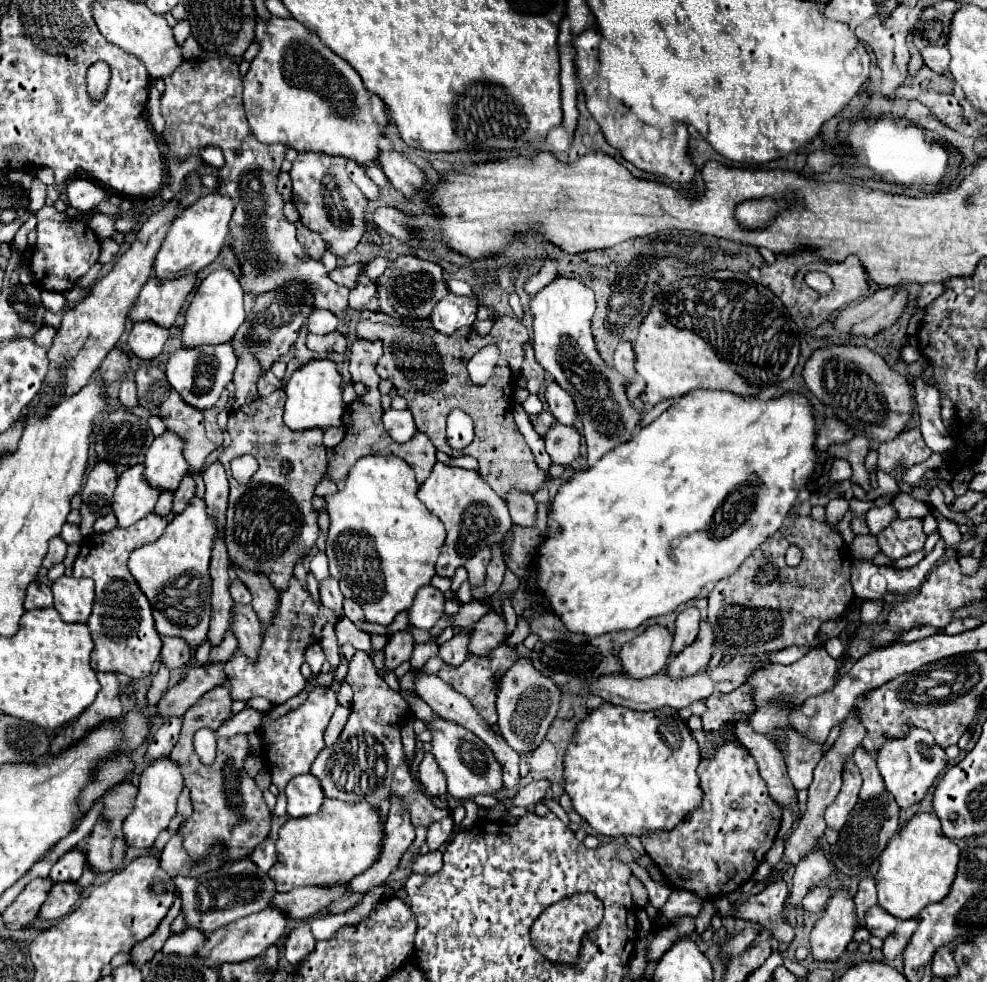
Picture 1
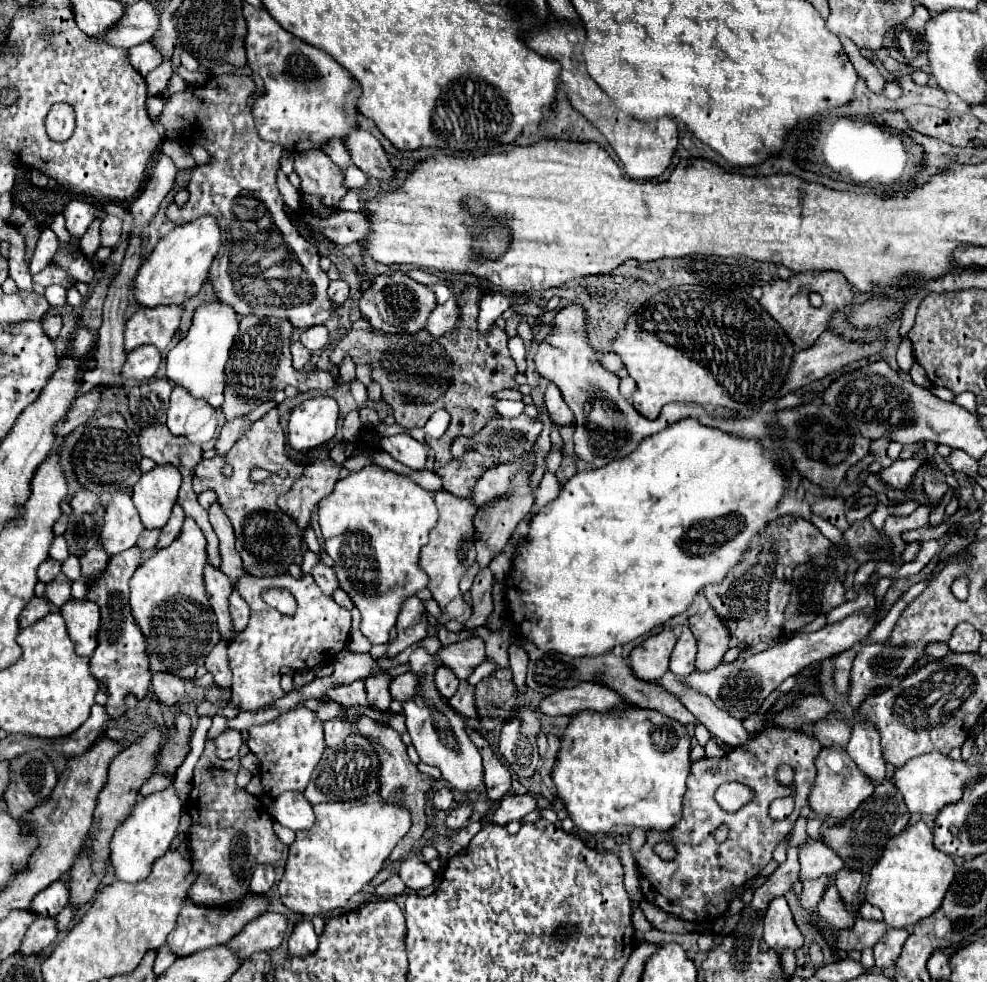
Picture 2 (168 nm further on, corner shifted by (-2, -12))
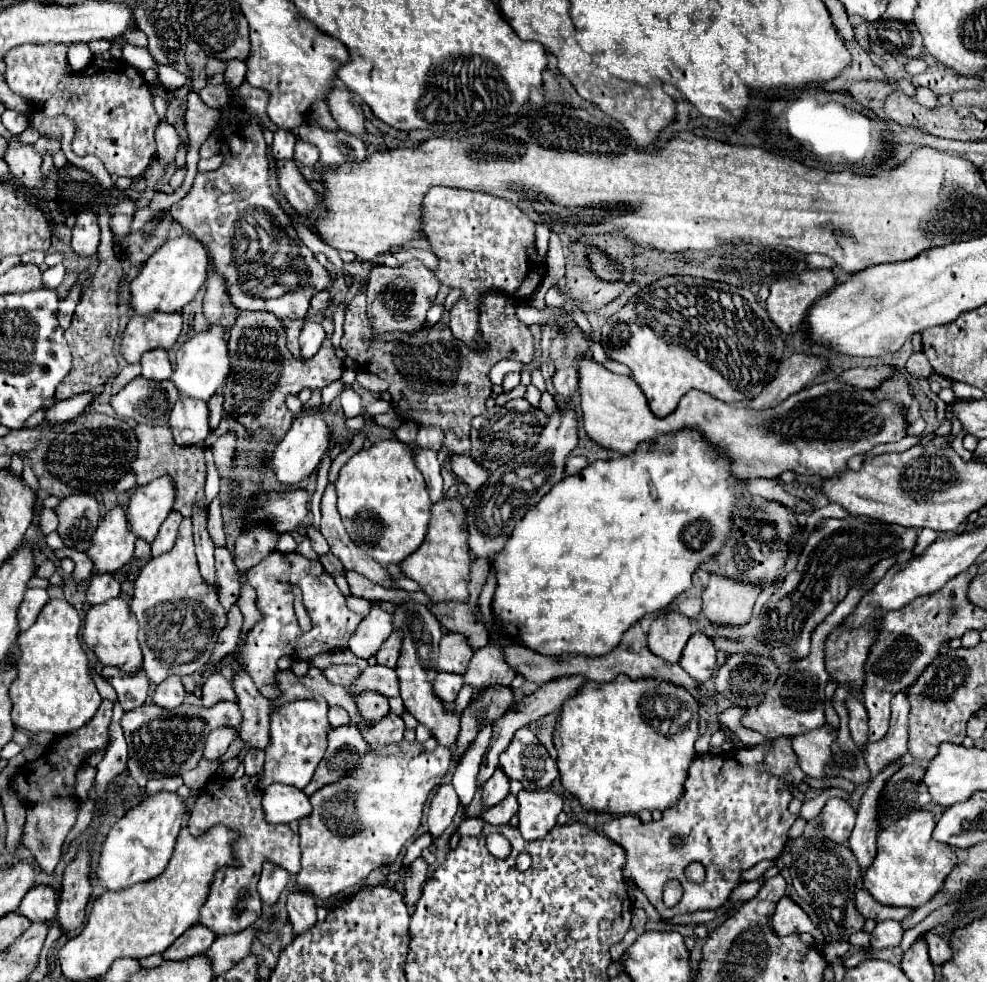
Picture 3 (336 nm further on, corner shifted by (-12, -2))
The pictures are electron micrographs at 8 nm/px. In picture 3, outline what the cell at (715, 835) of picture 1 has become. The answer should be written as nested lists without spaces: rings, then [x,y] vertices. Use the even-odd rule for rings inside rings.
[[[775,738],[773,746],[757,746],[757,748],[739,748],[723,754],[705,754],[697,756],[689,766],[689,776],[683,784],[683,796],[679,802],[669,806],[663,812],[659,822],[651,820],[643,824],[637,816],[617,816],[603,824],[601,832],[619,844],[625,850],[623,876],[631,880],[655,906],[663,920],[669,920],[679,914],[691,914],[697,910],[715,910],[725,904],[737,886],[739,874],[743,870],[753,868],[761,860],[775,860],[787,842],[787,832],[795,822],[795,814],[787,810],[791,802],[789,782],[797,786],[803,780],[803,772],[799,770],[799,762],[791,750],[791,738]],[[673,838],[681,838],[681,844],[675,844]],[[691,862],[699,862],[705,866],[705,882],[697,884],[687,880],[685,868]],[[669,880],[679,880],[683,886],[683,900],[675,908],[667,908],[663,904],[663,886]]]

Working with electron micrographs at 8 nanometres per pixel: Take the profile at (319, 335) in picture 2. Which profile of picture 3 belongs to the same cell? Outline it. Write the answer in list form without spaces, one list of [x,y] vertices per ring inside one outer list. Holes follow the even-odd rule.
[[[305,322],[305,326],[301,328],[301,336],[299,336],[299,346],[301,346],[301,358],[309,360],[317,354],[317,350],[321,348],[321,342],[325,340],[325,332],[321,328],[321,324],[317,322]]]

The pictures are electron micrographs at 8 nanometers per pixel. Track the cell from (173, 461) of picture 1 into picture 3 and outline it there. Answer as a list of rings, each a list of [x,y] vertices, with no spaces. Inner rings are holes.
[[[157,478],[147,486],[135,488],[125,508],[129,530],[149,544],[155,540],[161,522],[173,506],[175,486],[169,480],[171,478]]]

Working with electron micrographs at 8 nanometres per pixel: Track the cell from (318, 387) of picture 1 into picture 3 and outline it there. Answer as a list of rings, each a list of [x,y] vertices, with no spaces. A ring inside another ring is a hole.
[[[311,410],[303,418],[293,420],[289,432],[277,444],[277,448],[271,456],[271,470],[275,472],[277,482],[285,484],[285,486],[297,486],[303,478],[313,474],[317,464],[321,462],[323,452],[327,450],[327,442],[329,442],[329,422],[327,422],[325,412]]]

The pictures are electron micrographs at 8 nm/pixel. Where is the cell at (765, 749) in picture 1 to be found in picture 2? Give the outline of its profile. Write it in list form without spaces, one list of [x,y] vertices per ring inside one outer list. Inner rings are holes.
[[[667,672],[659,682],[661,682],[661,686],[667,692],[671,692],[673,696],[677,696],[685,704],[685,708],[699,722],[703,722],[709,728],[709,732],[715,738],[723,740],[727,746],[731,746],[731,748],[743,748],[751,740],[751,736],[745,730],[745,726],[743,726],[741,720],[737,720],[737,718],[729,716],[725,710],[717,708],[707,696],[703,696],[699,692],[693,692],[693,690],[687,690],[679,682],[679,678],[673,676],[673,672]]]

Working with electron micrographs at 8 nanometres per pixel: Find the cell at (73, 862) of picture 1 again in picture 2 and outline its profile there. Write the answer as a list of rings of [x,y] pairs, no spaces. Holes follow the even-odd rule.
[[[57,880],[55,884],[51,884],[49,888],[45,888],[33,898],[29,910],[43,916],[55,916],[67,904],[69,904],[69,884],[65,880]]]

